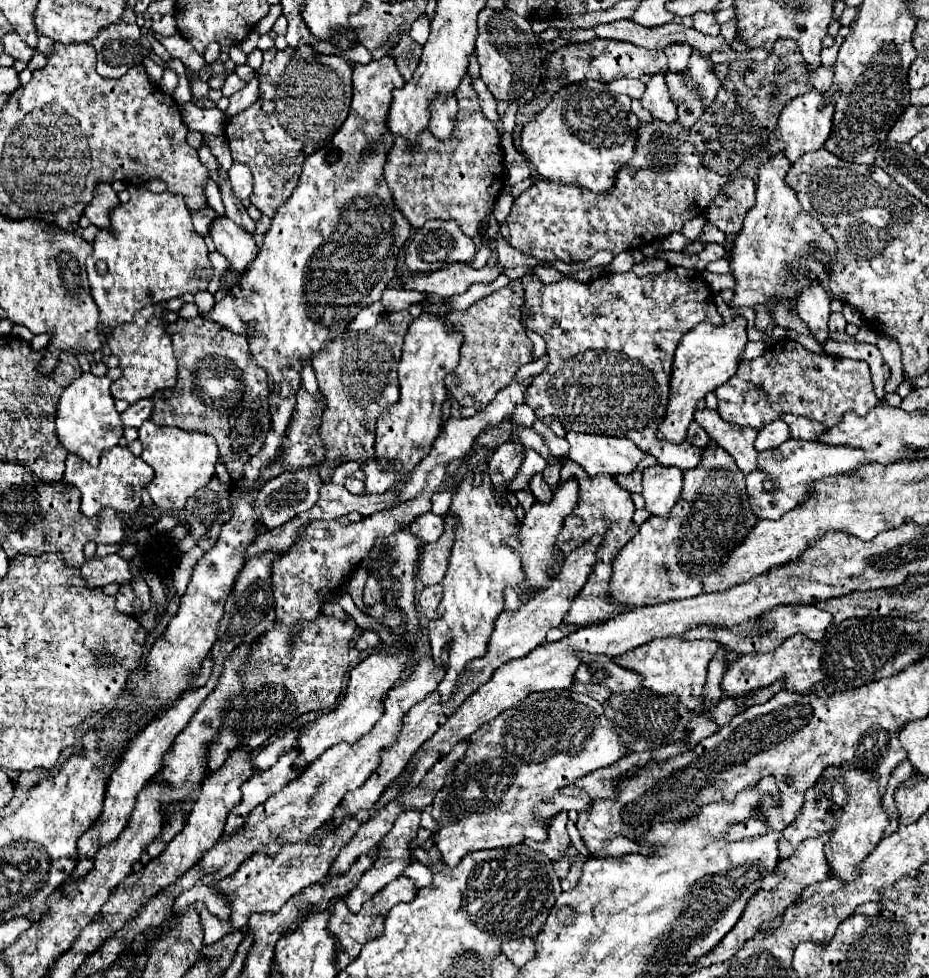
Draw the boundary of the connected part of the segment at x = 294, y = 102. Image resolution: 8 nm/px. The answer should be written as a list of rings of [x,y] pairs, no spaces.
[[[305,41],[287,49],[291,53],[275,47],[263,51],[263,65],[257,71],[257,101],[233,115],[225,125],[233,161],[247,165],[253,175],[253,193],[249,199],[267,217],[273,217],[279,205],[293,193],[305,157],[319,151],[343,125],[353,91],[353,69],[343,57],[321,55]]]

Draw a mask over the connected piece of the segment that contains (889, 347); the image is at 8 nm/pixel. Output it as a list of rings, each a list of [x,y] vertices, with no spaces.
[[[879,335],[877,337],[877,347],[883,353],[883,359],[889,363],[891,367],[891,379],[885,385],[885,391],[895,391],[897,385],[901,383],[903,377],[903,365],[901,365],[901,351],[899,351],[899,343],[889,337],[889,335]]]

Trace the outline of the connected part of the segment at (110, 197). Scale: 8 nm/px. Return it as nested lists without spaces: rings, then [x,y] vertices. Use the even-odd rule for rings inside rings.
[[[97,185],[93,193],[93,201],[85,207],[85,217],[99,229],[109,229],[109,215],[111,209],[119,205],[117,193],[111,189],[111,185]]]

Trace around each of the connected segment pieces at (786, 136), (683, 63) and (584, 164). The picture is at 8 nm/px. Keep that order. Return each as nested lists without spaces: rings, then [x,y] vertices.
[[[809,91],[801,97],[795,97],[793,101],[789,101],[789,105],[785,105],[785,109],[781,111],[773,133],[769,133],[769,137],[767,137],[769,155],[775,155],[777,151],[783,151],[785,157],[791,163],[795,163],[801,155],[821,149],[823,143],[827,141],[829,133],[831,133],[833,107],[835,107],[835,101],[827,99],[827,95],[817,93],[817,91]]]
[[[669,45],[669,47],[665,47],[663,53],[669,59],[669,71],[673,71],[673,73],[685,71],[691,51],[693,49],[689,49],[689,45]]]
[[[585,81],[577,85],[567,85],[553,95],[553,101],[535,117],[535,121],[523,127],[521,149],[543,179],[575,183],[593,193],[605,193],[615,185],[617,173],[633,159],[639,123],[641,121],[631,111],[631,99],[627,95],[609,93],[605,83]]]

